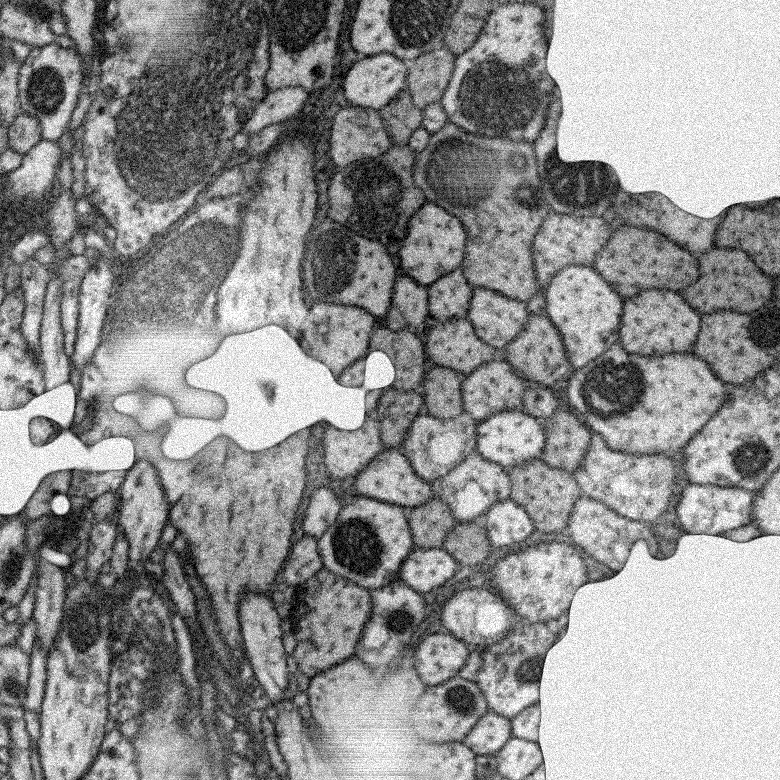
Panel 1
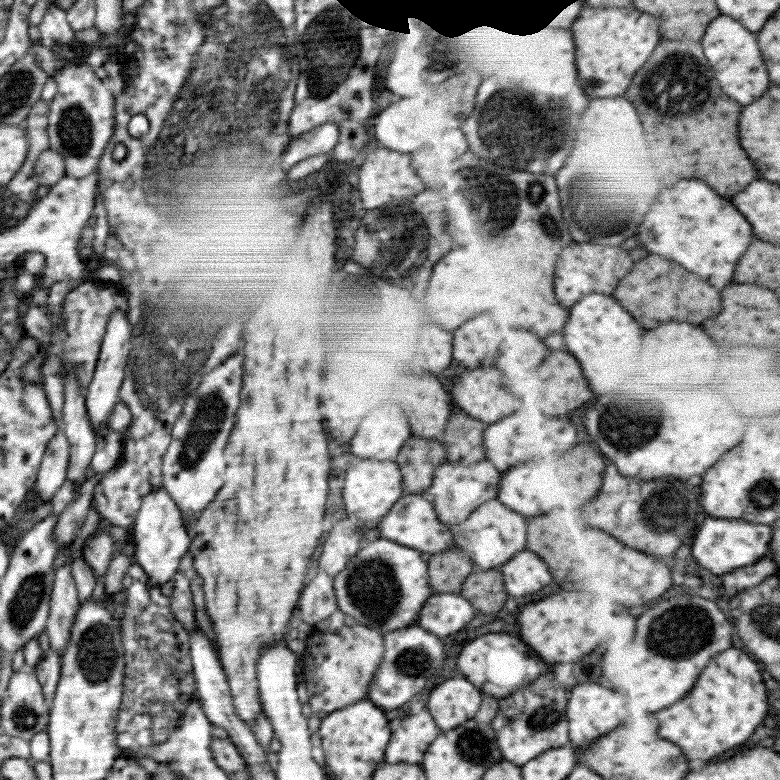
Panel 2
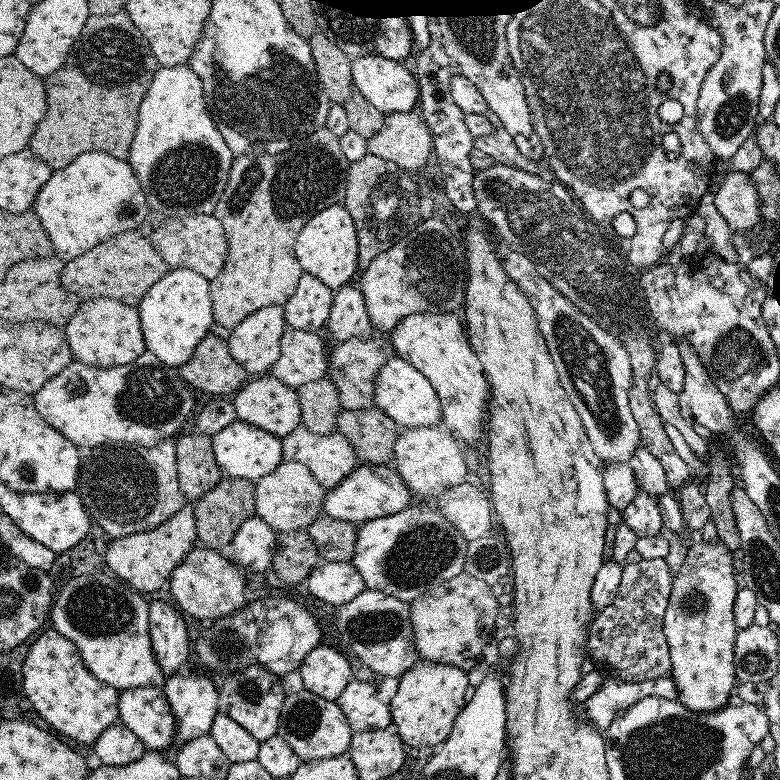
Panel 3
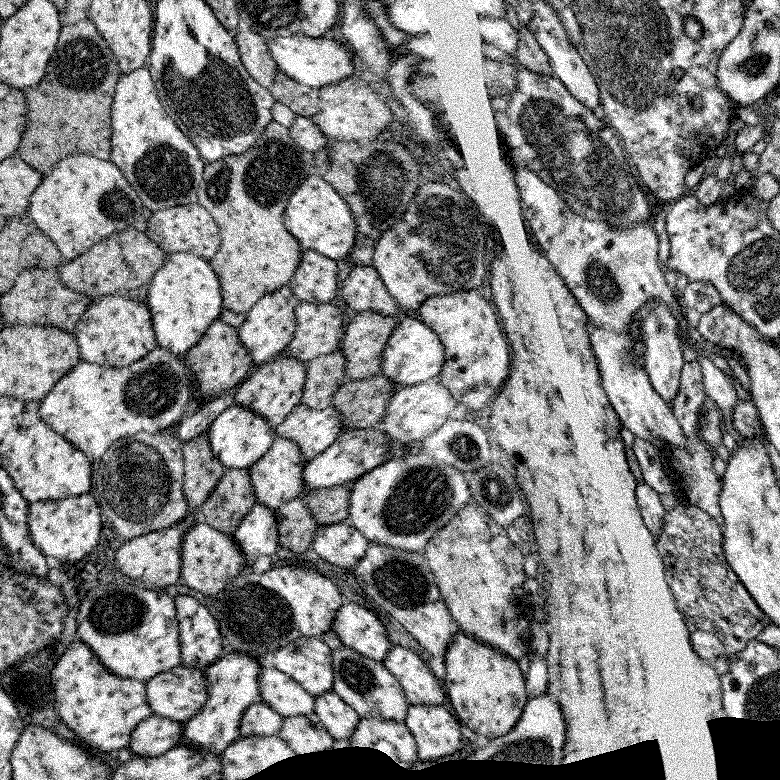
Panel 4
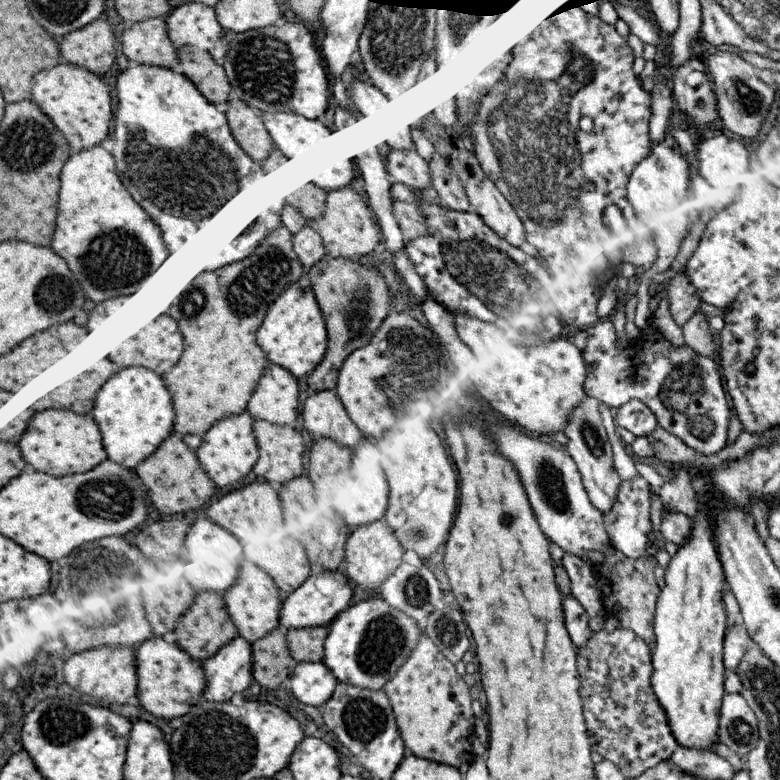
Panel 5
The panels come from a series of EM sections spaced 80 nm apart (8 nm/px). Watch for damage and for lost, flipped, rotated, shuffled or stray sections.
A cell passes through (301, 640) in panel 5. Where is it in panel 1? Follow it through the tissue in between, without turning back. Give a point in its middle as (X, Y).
(430, 524)

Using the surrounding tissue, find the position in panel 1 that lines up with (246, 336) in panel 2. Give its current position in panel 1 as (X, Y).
(224, 298)

